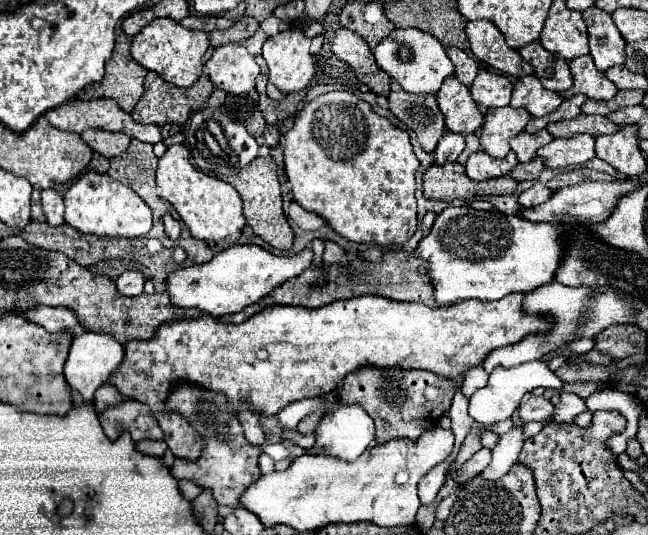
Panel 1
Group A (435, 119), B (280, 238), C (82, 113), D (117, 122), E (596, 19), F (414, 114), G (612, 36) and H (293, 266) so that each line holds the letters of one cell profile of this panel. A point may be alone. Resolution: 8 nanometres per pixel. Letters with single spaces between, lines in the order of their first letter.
A F
B
C D
E G
H

